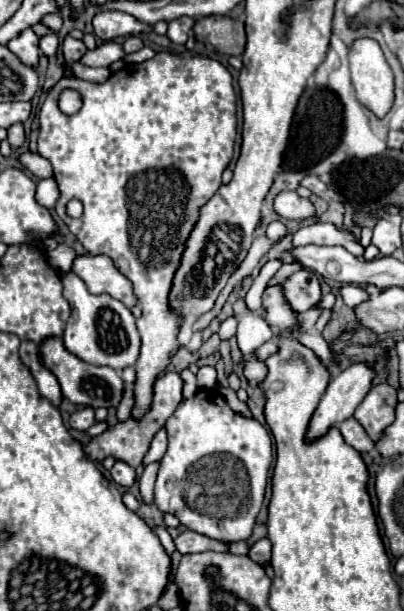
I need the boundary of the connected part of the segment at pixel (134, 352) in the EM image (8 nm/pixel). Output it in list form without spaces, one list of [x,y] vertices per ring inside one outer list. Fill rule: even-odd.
[[[74,272],[64,274],[62,282],[64,298],[72,306],[72,314],[62,336],[66,350],[94,366],[110,366],[114,370],[124,370],[126,366],[136,364],[140,352],[140,334],[136,330],[136,318],[132,316],[132,312],[120,300],[114,300],[108,294],[90,294],[84,280]]]

